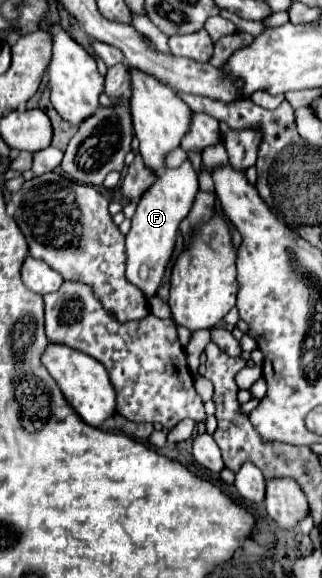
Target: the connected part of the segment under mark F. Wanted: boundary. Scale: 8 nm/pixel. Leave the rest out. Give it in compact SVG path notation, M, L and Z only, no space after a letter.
M186 160L178 168L164 170L138 200L136 212L132 216L132 228L126 236L126 254L128 254L126 276L146 294L146 298L152 298L162 282L166 264L174 250L178 224L188 216L196 192L198 192L198 176L196 170L192 168L192 162Z

